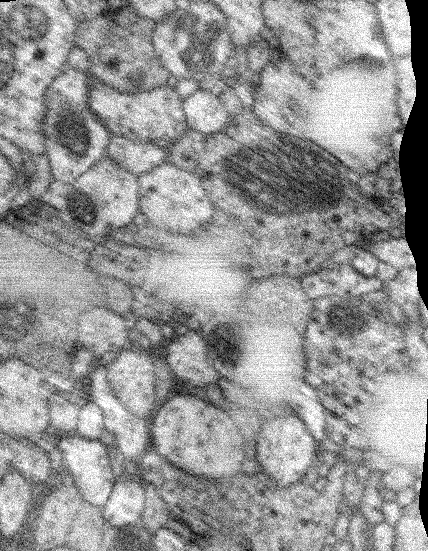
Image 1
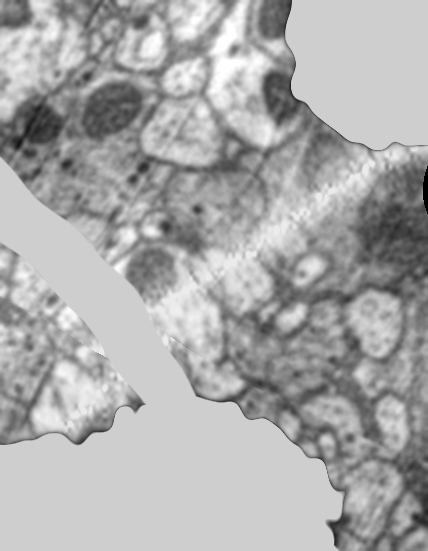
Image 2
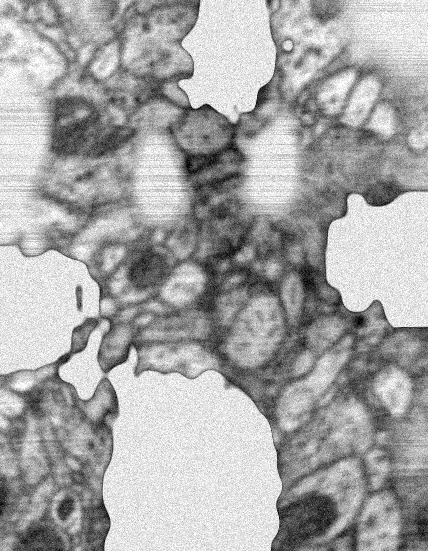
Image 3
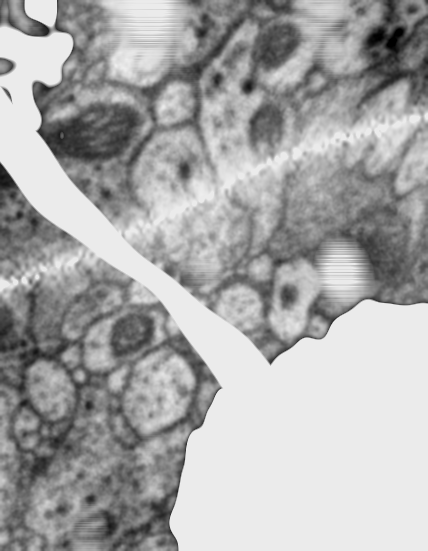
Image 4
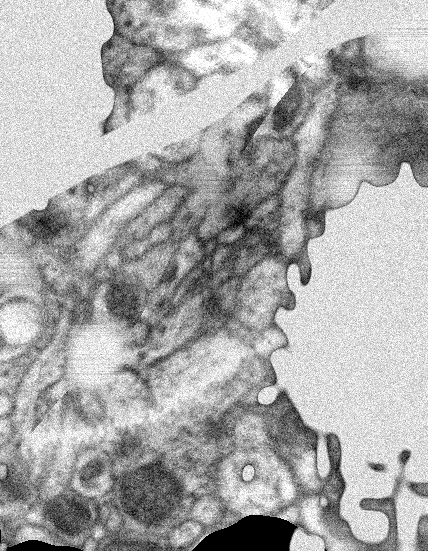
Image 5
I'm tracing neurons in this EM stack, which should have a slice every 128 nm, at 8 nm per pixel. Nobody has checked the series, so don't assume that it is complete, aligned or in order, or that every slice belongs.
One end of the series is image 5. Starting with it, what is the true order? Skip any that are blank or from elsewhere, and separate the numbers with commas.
5, 3, 1, 2, 4

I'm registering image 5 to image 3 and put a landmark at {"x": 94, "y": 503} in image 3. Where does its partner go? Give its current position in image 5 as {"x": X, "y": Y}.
{"x": 125, "y": 467}

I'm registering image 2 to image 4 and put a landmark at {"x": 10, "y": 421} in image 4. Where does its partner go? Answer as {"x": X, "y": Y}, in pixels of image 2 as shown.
{"x": 35, "y": 415}

